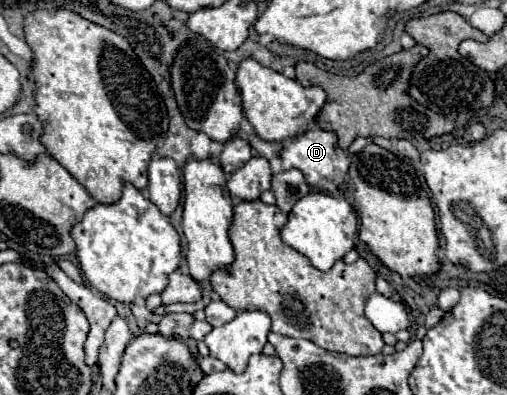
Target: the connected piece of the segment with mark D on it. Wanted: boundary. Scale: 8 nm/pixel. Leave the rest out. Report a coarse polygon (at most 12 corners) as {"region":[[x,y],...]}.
{"region":[[336,134],[284,140],[282,168],[298,168],[322,192],[340,186],[348,156]]}

